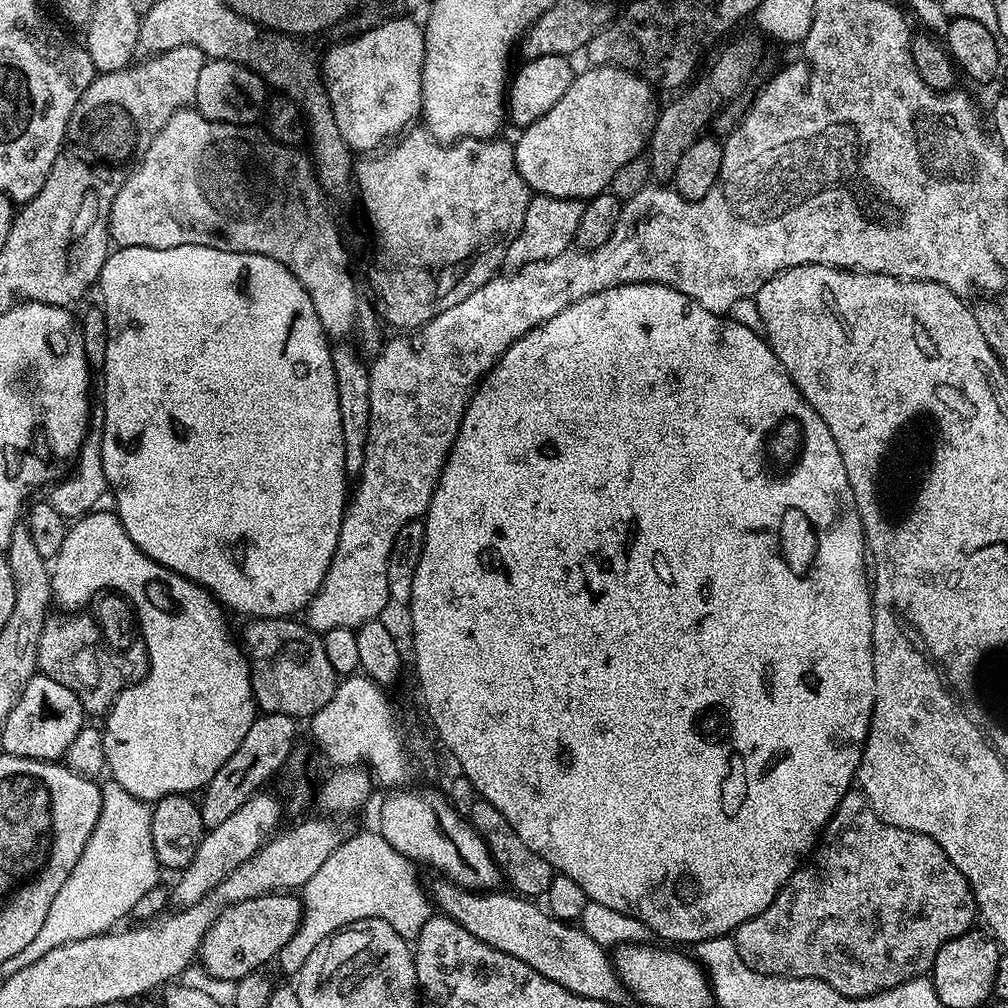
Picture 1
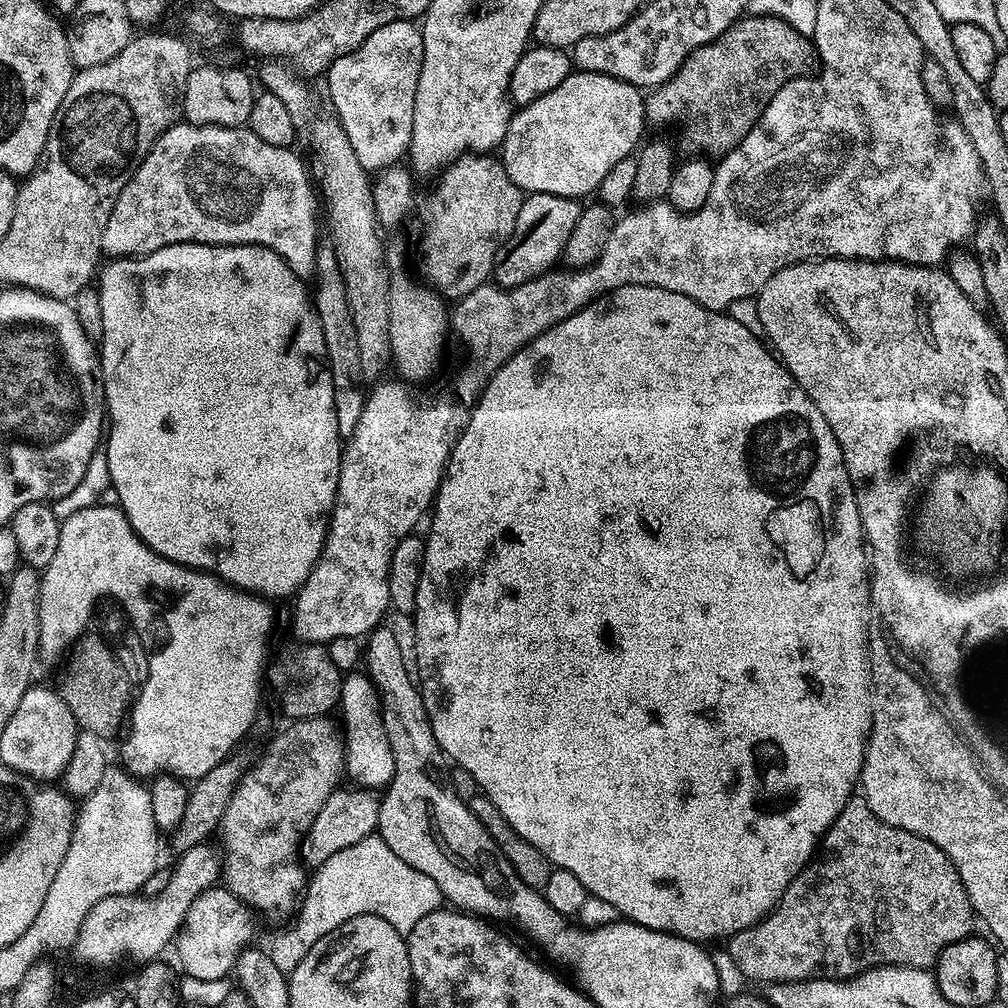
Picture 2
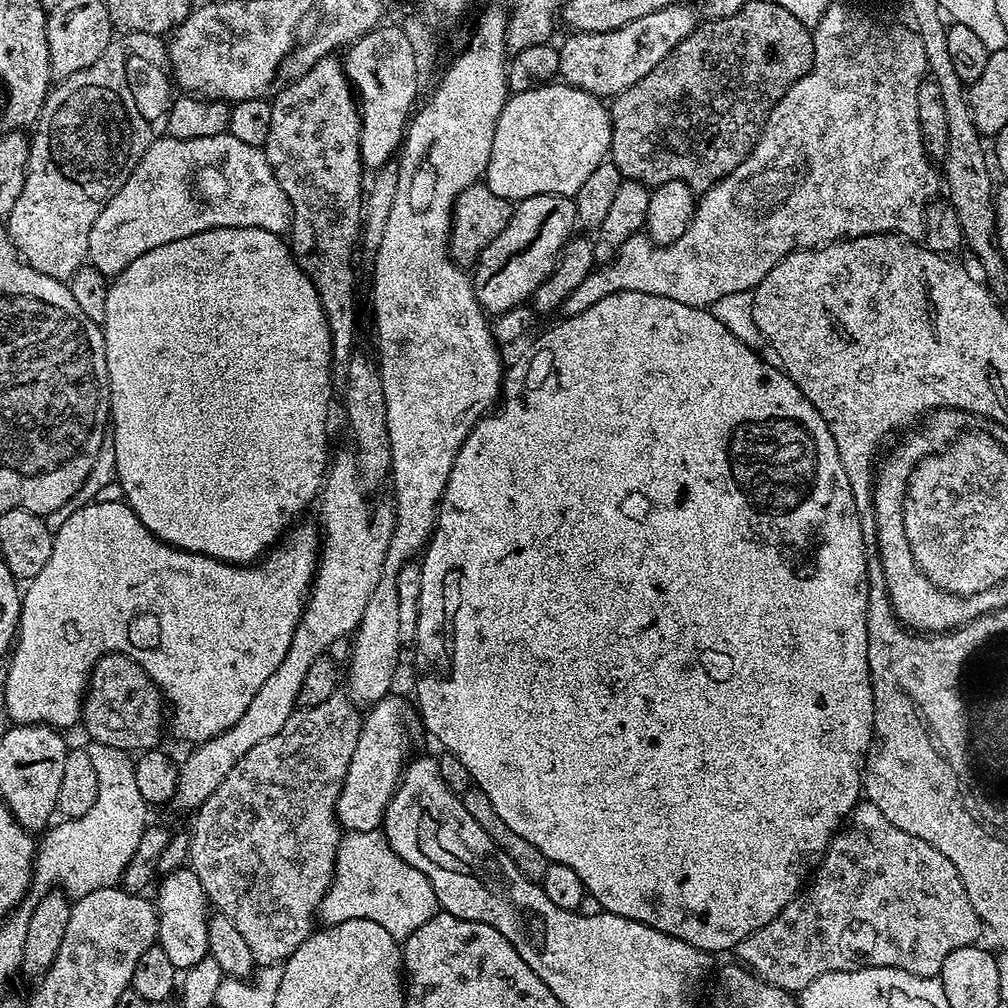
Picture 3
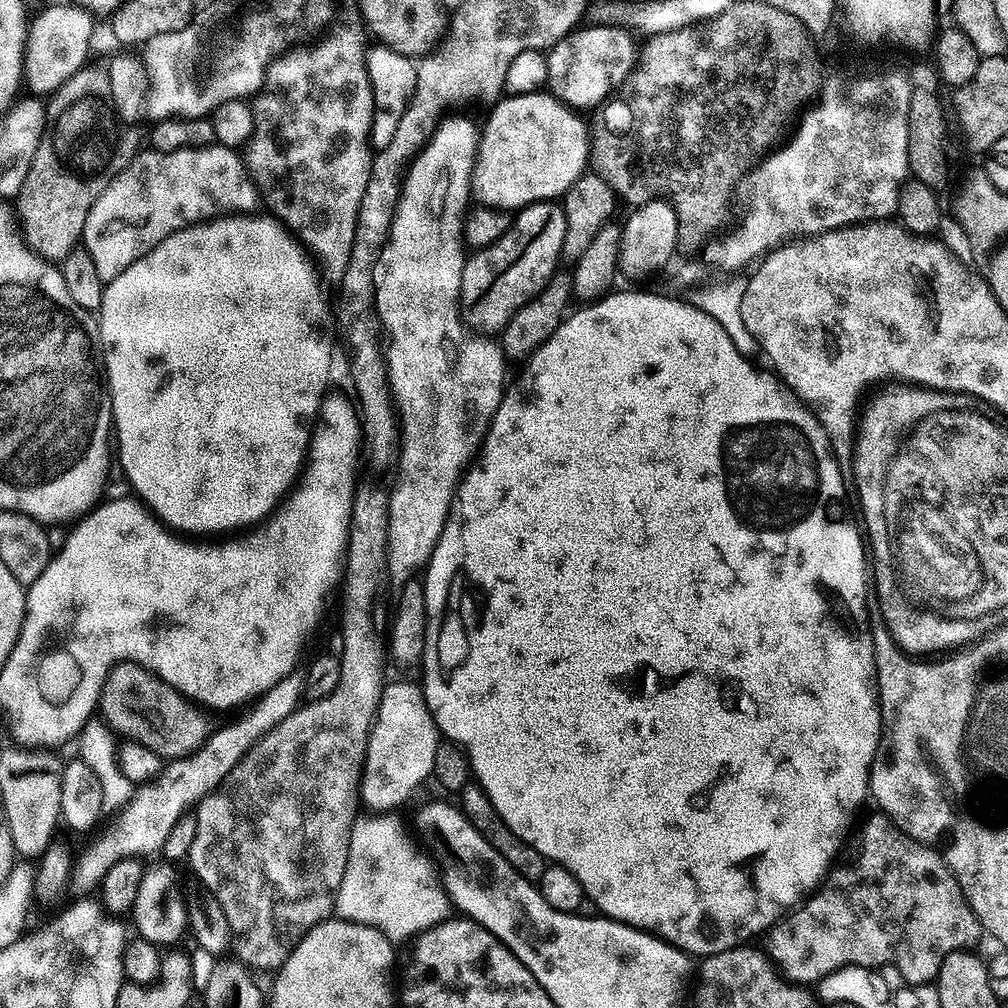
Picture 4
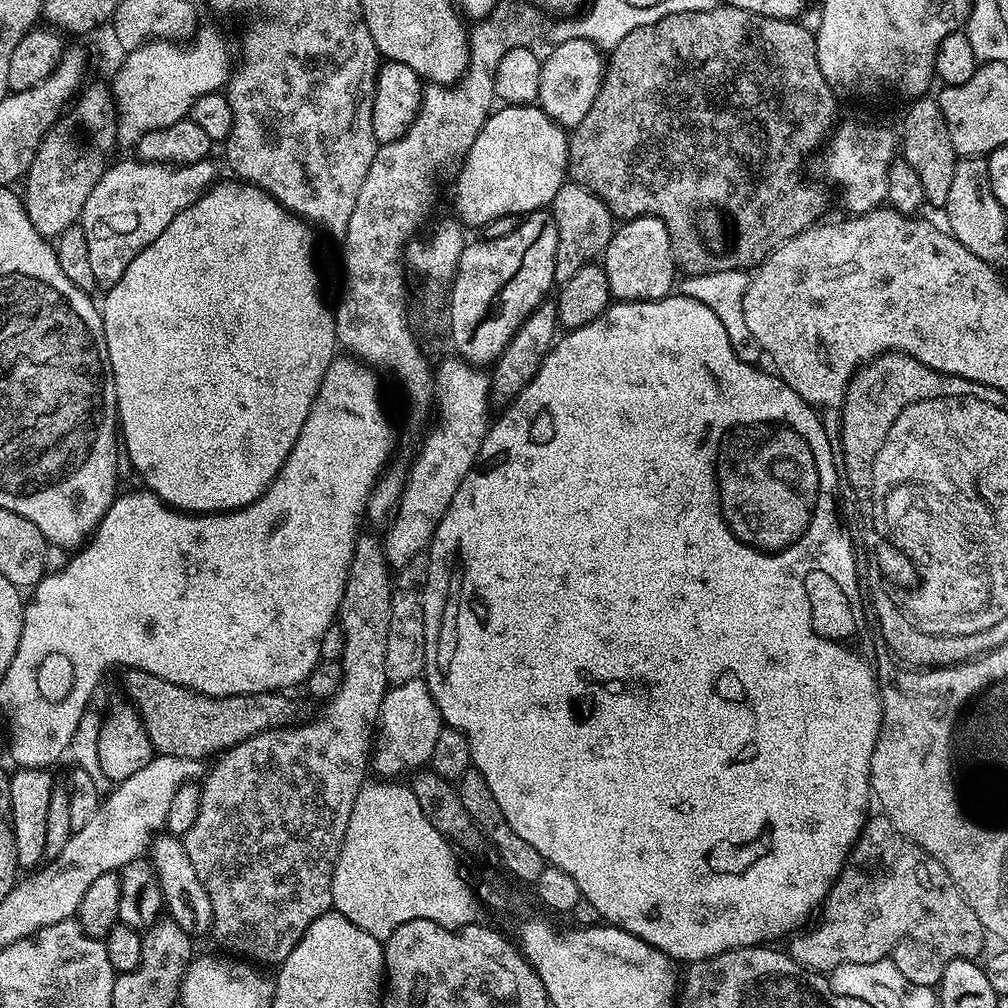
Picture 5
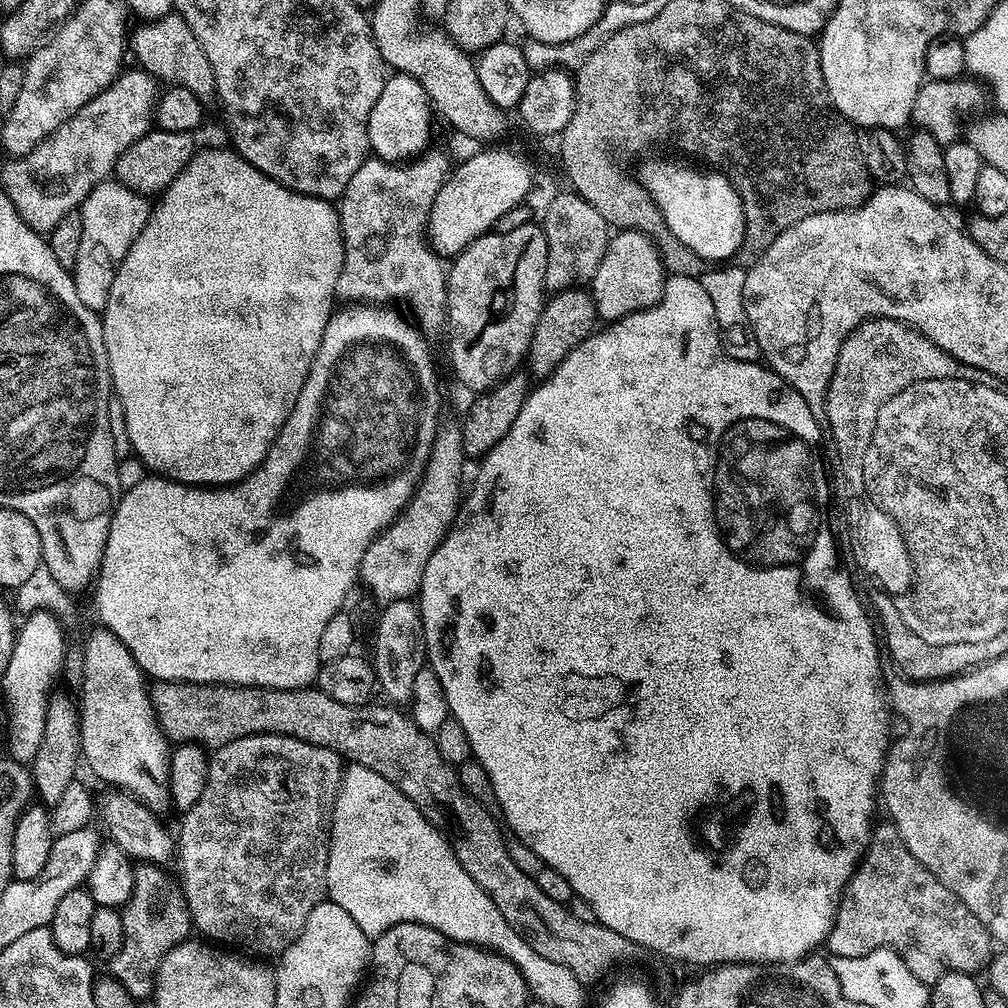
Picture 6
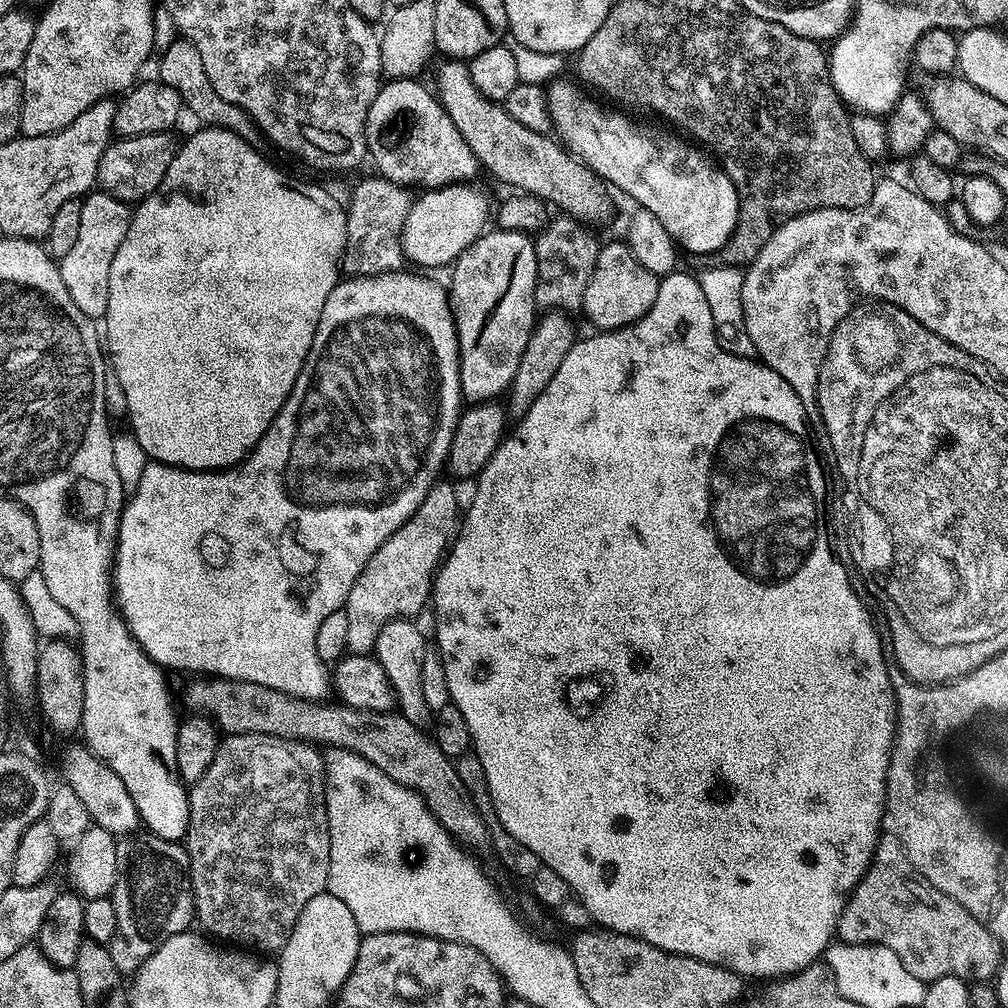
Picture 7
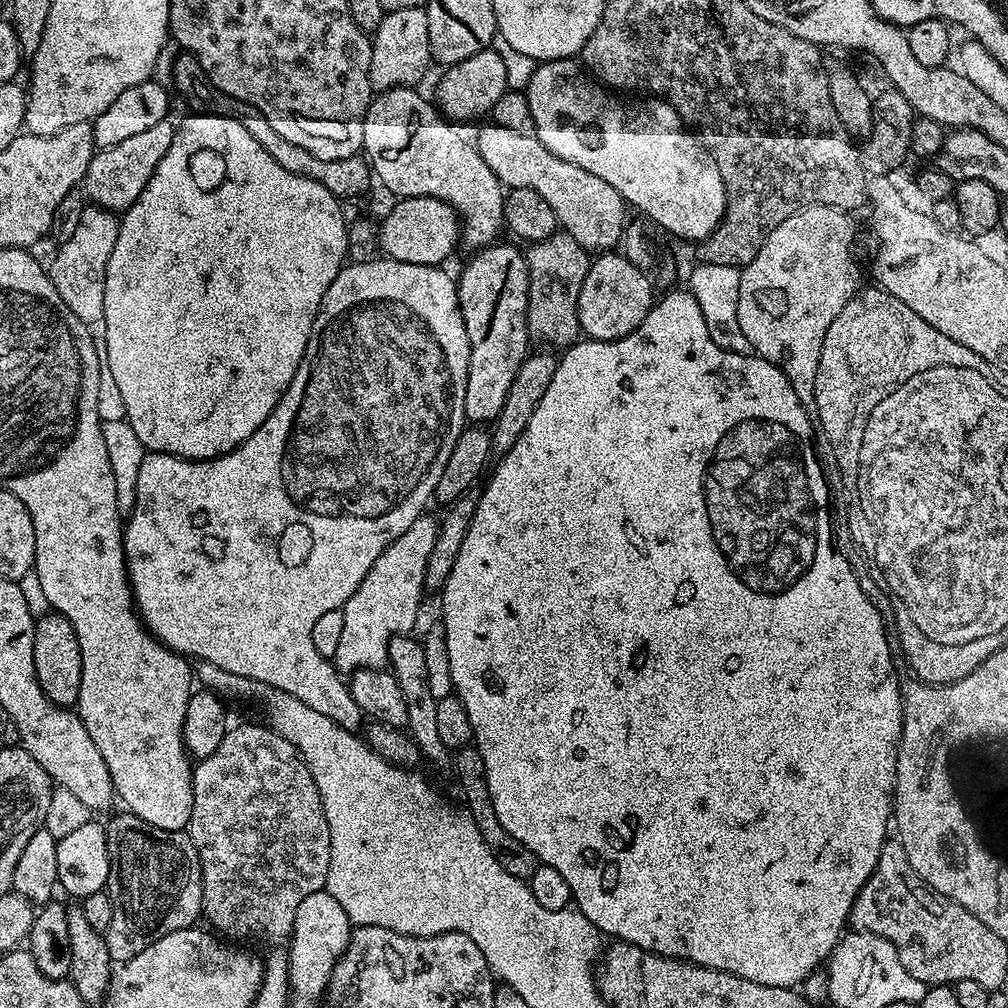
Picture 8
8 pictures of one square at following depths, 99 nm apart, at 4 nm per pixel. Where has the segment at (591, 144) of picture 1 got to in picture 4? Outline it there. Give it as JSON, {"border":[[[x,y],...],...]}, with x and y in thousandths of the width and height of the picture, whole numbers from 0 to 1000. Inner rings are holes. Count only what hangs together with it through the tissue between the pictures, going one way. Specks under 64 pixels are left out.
{"border":[[[537,89],[518,93],[505,94],[497,98],[487,108],[488,111],[476,131],[476,144],[472,147],[472,163],[468,167],[467,193],[472,194],[481,206],[499,206],[515,208],[525,202],[548,200],[559,195],[560,191],[574,175],[580,174],[585,161],[585,127],[574,119],[572,112],[563,104],[553,99],[547,91]]]}

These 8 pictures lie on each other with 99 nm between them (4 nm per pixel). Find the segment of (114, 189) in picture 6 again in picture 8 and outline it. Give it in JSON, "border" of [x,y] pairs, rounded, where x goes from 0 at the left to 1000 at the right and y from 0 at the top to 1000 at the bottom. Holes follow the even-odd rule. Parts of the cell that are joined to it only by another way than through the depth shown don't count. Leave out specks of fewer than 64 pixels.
{"border":[[[84,205],[81,220],[68,238],[59,243],[56,255],[50,262],[52,283],[62,296],[62,300],[78,317],[91,323],[103,316],[103,277],[113,240],[117,240],[119,218],[105,206]]]}

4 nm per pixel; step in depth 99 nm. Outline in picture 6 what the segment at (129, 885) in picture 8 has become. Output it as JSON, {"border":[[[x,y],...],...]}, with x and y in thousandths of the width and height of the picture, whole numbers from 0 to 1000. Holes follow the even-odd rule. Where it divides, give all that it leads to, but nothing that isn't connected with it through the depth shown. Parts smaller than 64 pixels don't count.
{"border":[[[139,855],[134,858],[134,863],[135,871],[131,890],[119,905],[121,923],[123,924],[121,942],[116,946],[115,951],[110,953],[109,960],[111,960],[110,967],[113,971],[134,992],[139,994],[142,993],[142,988],[150,989],[152,987],[155,978],[155,963],[158,962],[159,955],[165,950],[165,946],[169,946],[169,942],[173,942],[177,938],[188,932],[192,918],[190,916],[190,908],[187,906],[187,899],[183,896],[180,882],[176,878],[175,881],[171,878],[170,871],[163,866],[162,862],[151,857]]]}

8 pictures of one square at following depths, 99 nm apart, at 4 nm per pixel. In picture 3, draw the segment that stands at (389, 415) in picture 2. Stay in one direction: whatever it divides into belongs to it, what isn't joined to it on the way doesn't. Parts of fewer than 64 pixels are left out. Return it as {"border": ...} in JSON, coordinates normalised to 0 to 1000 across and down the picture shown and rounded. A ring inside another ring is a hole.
{"border":[[[352,447],[337,448],[334,452],[332,449],[328,453],[321,473],[321,483],[315,493],[318,520],[316,523],[319,525],[319,543],[315,549],[315,563],[310,575],[310,585],[306,588],[306,597],[292,625],[288,645],[284,645],[284,653],[280,653],[280,661],[276,661],[276,665],[272,665],[272,669],[264,673],[260,685],[252,688],[252,696],[244,700],[244,708],[240,708],[240,712],[236,712],[236,716],[228,720],[228,724],[208,732],[202,738],[191,741],[190,747],[184,752],[183,758],[181,754],[178,759],[179,771],[175,781],[174,801],[197,803],[198,799],[204,796],[204,792],[208,792],[208,788],[212,788],[212,784],[220,780],[224,768],[228,768],[228,764],[232,764],[232,760],[236,760],[236,756],[240,756],[240,752],[244,752],[244,748],[248,748],[248,744],[252,744],[256,736],[264,736],[264,732],[272,732],[272,728],[276,728],[276,724],[284,720],[290,707],[295,705],[300,677],[304,677],[304,668],[308,666],[308,661],[312,661],[312,657],[315,657],[315,653],[324,648],[327,637],[335,637],[335,633],[340,631],[348,632],[356,623],[359,611],[363,609],[363,601],[367,597],[367,589],[371,589],[380,568],[383,548],[393,521],[393,509],[388,503],[373,504],[368,508],[367,505],[361,504],[361,493],[363,493],[363,487],[357,478]]]}

